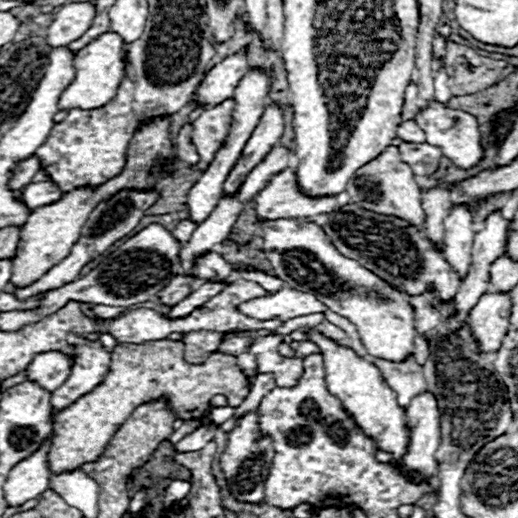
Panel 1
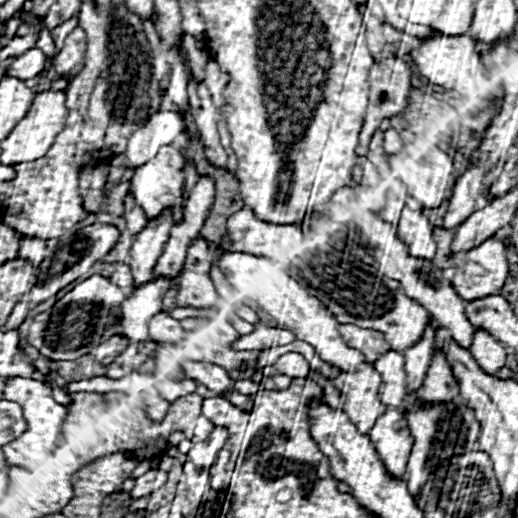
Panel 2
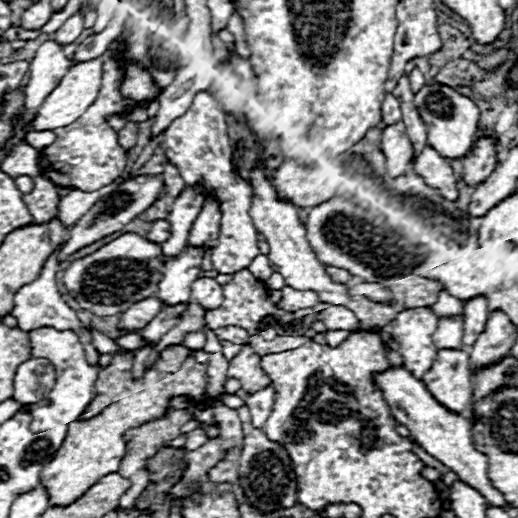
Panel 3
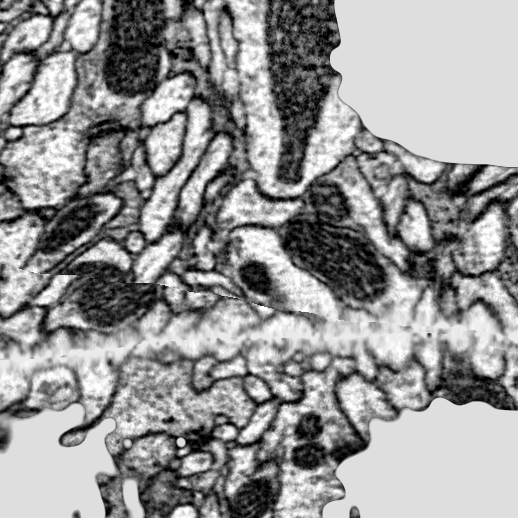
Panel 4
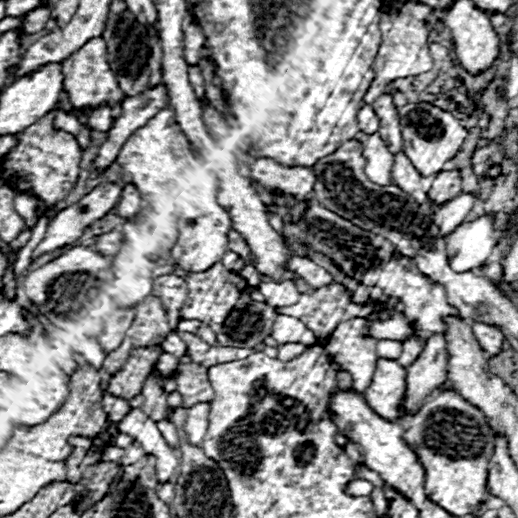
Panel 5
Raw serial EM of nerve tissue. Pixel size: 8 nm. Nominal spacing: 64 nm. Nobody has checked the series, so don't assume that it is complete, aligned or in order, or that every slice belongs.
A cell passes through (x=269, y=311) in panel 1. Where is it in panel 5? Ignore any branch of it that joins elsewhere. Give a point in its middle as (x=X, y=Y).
(x=275, y=294)

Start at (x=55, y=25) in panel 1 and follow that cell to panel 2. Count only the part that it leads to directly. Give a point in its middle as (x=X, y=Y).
(x=30, y=64)

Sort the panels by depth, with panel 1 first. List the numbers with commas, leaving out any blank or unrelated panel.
1, 4, 2, 3, 5

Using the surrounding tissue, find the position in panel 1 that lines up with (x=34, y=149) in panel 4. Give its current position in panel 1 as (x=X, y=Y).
(x=78, y=138)

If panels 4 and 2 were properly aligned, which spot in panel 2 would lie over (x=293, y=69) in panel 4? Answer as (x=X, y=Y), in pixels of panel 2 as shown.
(x=283, y=97)

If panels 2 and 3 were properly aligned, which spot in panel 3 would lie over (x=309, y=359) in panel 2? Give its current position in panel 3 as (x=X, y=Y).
(x=357, y=305)

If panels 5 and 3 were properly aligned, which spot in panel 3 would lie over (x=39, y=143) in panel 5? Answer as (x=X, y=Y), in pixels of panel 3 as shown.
(x=82, y=139)

